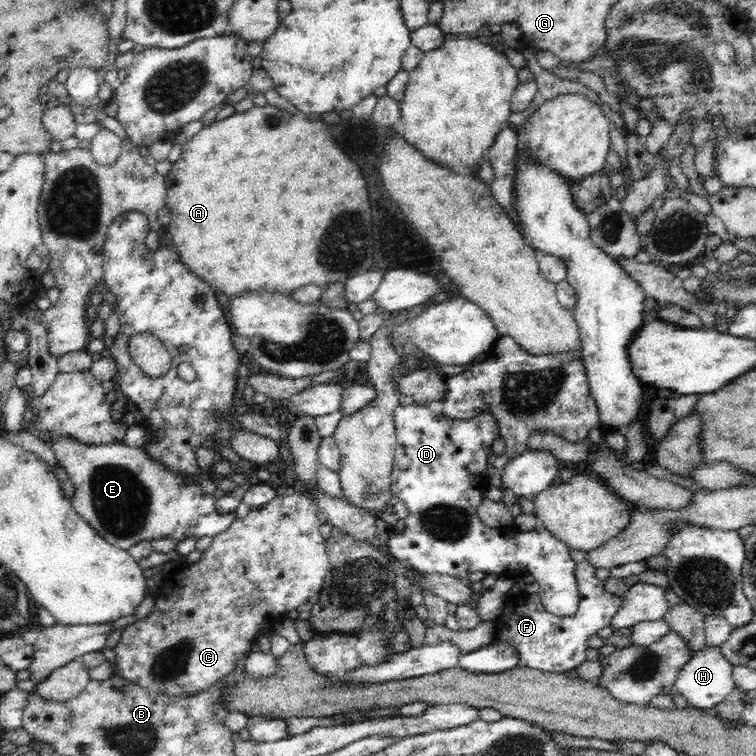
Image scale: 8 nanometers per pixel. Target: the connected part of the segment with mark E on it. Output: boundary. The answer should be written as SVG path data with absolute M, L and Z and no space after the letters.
M62 438L62 440L50 440L50 447L53 449L53 453L56 455L56 458L59 460L59 463L68 472L69 478L70 480L72 480L72 483L75 486L74 496L70 500L72 502L72 507L76 510L76 513L78 513L79 516L82 517L83 520L86 521L88 524L91 524L91 527L96 530L96 533L102 536L109 544L115 545L117 548L122 548L124 551L128 551L128 548L130 548L130 546L134 546L134 544L138 544L138 542L151 542L152 540L159 540L160 538L172 538L173 540L176 540L178 542L182 540L188 540L188 538L192 538L192 536L198 539L206 536L213 537L215 539L216 536L222 535L224 532L226 532L228 530L228 527L230 527L232 522L234 522L234 514L220 514L220 512L216 512L216 508L214 508L215 494L213 494L213 496L208 496L208 494L202 494L202 490L200 490L201 486L198 486L198 484L194 484L194 482L188 482L186 478L180 478L180 476L176 476L176 473L182 472L174 472L174 470L171 470L168 465L163 464L163 461L160 461L159 459L154 459L154 457L150 455L150 451L148 451L148 449L146 448L126 446L125 444L122 444L121 441L117 442L116 444L99 444L99 446L85 446L85 444L77 444L77 442L73 442L73 440L67 440L67 438Z

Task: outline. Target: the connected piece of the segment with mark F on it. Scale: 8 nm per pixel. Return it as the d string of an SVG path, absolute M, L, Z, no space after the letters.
M587 560L576 563L579 606L570 617L556 617L556 614L548 613L542 605L540 593L523 592L507 597L502 614L494 622L497 624L498 640L516 648L517 666L563 674L575 670L586 660L588 638L594 636L600 628L609 626L621 606L621 597L605 589L604 581L596 577L595 570L596 567Z

